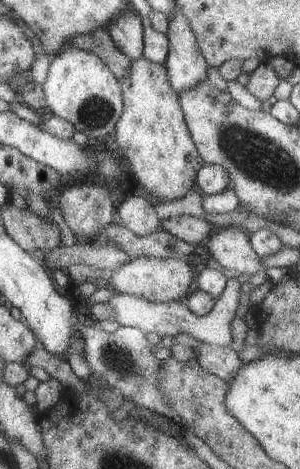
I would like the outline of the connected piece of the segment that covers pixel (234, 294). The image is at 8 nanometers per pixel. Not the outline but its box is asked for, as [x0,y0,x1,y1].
[110,275,240,346]

